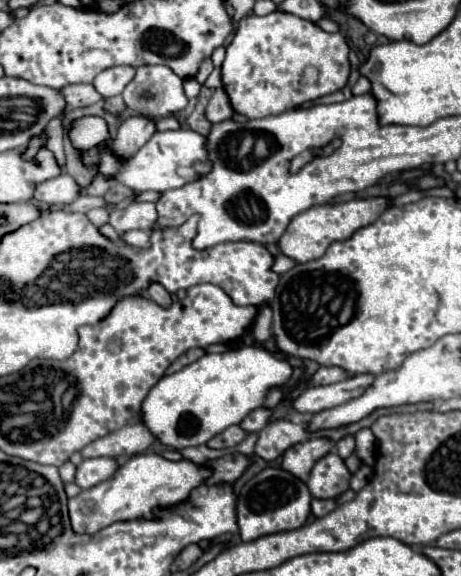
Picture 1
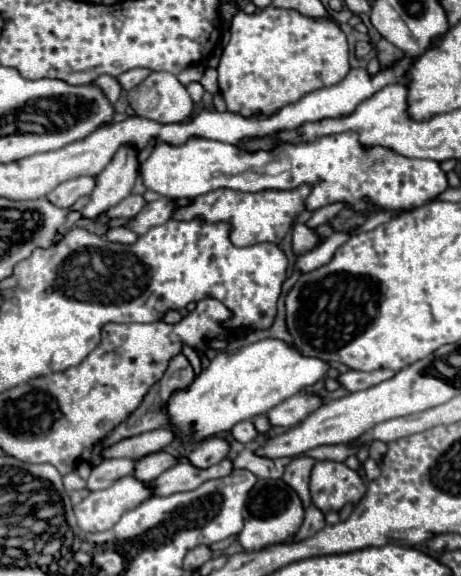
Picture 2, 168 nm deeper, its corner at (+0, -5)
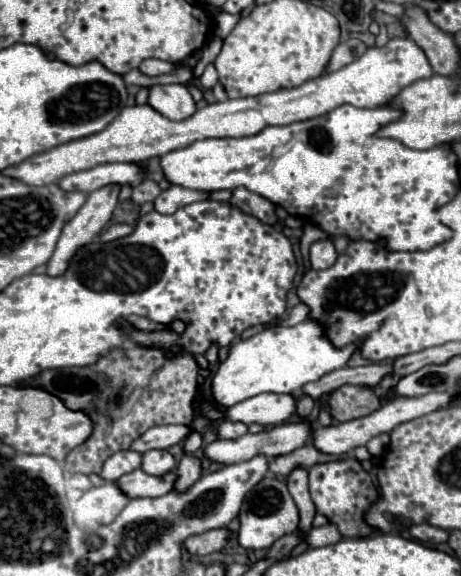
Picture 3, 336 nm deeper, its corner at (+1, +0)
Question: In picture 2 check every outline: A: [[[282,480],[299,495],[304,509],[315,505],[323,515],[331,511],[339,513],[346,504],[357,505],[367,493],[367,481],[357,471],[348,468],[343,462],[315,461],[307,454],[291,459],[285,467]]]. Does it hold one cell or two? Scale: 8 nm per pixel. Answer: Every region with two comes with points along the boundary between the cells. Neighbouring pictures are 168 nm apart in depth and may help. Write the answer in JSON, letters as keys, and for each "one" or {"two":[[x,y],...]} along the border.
{"A":{"two":[[315,461],[309,474],[309,496],[312,504]]}}

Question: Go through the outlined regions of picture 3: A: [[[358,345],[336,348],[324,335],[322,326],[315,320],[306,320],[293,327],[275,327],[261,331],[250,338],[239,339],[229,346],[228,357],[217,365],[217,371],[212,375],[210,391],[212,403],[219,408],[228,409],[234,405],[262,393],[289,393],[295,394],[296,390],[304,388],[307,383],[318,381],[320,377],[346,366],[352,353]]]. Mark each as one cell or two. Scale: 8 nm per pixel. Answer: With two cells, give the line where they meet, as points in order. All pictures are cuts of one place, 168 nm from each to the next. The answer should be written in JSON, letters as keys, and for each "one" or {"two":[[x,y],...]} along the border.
{"A":"one"}

